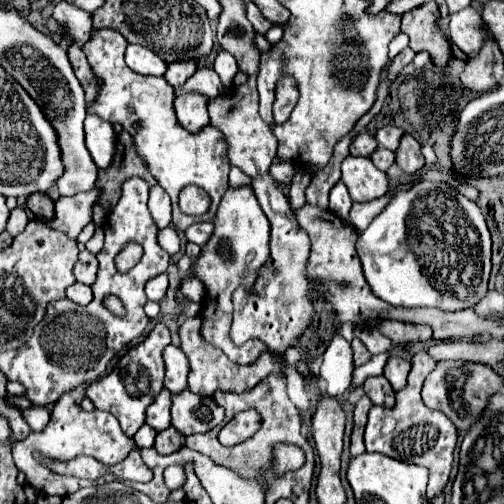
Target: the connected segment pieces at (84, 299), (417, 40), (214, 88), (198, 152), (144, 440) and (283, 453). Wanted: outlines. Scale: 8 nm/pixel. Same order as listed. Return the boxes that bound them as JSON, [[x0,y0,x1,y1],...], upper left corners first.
[[66,282,92,304],[402,2,452,68],[174,68,222,98],[82,30,230,232],[134,426,156,448],[272,444,306,476]]

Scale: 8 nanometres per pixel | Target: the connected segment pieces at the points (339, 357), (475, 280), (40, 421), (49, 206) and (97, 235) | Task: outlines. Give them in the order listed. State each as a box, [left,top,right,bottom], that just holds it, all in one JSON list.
[[320,334,354,398],[358,182,490,310],[22,406,50,432],[26,192,54,218],[85,227,104,254]]

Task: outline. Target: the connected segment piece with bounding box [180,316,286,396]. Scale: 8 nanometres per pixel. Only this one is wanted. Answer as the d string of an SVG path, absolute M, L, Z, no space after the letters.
M194 316L194 318L186 318L180 326L180 340L182 340L182 352L186 354L188 362L190 362L190 374L188 374L188 388L194 394L204 394L204 396L212 396L218 390L226 390L226 392L246 392L250 388L254 388L258 382L262 382L264 378L272 376L272 374L282 374L286 376L286 360L276 356L274 352L264 352L258 356L256 362L252 362L250 366L240 366L232 360L226 358L226 354L218 348L214 348L212 344L206 344L202 340L200 334L202 328L202 318Z

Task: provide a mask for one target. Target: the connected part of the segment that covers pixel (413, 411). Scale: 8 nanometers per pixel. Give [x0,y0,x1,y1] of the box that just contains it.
[366,350,458,500]

